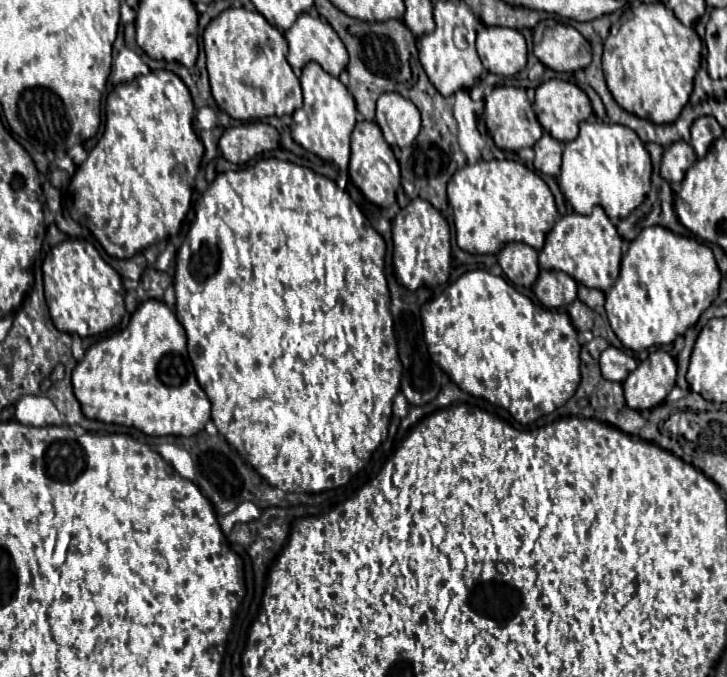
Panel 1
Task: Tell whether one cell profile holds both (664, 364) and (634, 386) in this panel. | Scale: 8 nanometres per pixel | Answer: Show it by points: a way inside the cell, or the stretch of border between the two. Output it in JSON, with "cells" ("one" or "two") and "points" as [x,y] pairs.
{"cells":"one","points":[[670,370],[666,379],[641,386],[633,393]]}

